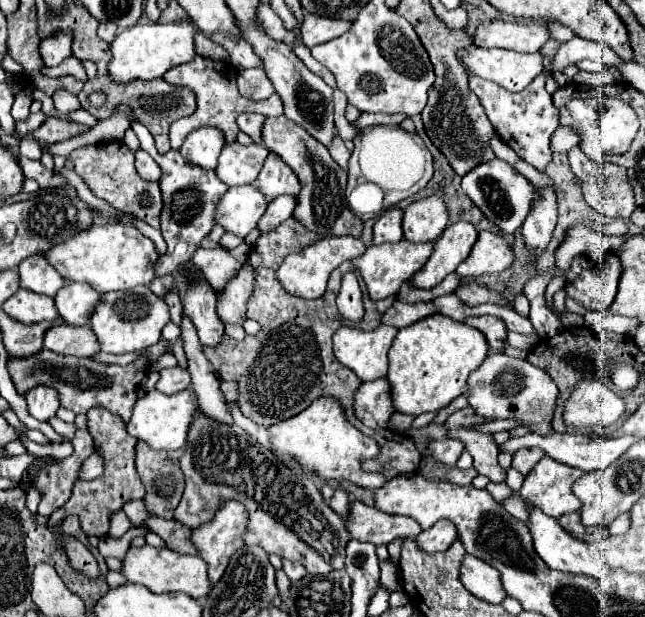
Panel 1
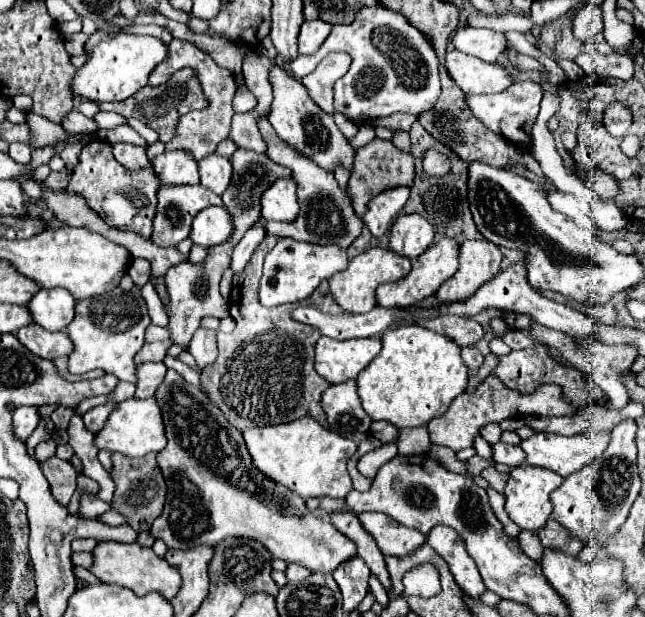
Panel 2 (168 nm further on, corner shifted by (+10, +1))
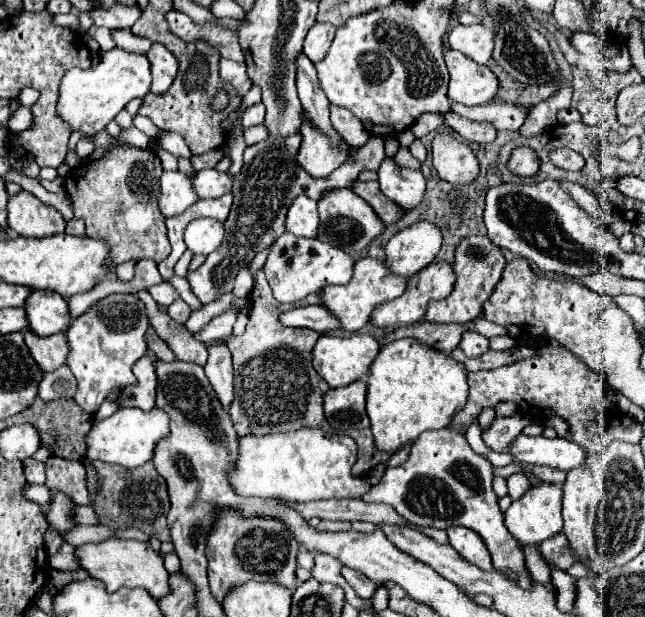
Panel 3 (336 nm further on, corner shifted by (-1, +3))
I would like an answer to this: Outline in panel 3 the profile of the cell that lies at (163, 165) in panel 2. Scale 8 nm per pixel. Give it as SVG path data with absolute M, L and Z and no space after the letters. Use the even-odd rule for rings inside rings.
M178 169L164 171L160 177L160 185L160 211L164 217L178 215L196 201L196 191L192 191L192 175L184 175Z

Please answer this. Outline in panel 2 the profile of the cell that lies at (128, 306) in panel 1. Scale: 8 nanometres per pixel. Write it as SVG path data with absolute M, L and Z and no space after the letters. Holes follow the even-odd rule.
M117 287L109 293L77 301L75 319L67 325L67 335L75 347L69 355L69 373L81 375L101 369L121 381L135 383L133 357L143 347L143 335L149 323L151 319L139 291L121 291Z

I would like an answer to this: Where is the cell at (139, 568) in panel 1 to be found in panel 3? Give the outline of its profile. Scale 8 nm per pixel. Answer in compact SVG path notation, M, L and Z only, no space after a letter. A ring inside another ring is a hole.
M106 539L98 545L88 543L80 545L76 549L76 555L80 559L80 567L84 567L94 579L100 579L106 583L108 591L118 591L120 587L142 587L146 589L152 597L160 599L170 593L170 573L164 567L164 559L158 551L150 547L150 543L140 543L140 541L124 541L124 539Z

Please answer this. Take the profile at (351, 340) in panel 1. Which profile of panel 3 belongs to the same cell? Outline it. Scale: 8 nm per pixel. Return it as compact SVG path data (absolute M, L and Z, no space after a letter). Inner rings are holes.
M352 333L352 335L322 335L312 351L314 355L314 369L320 371L320 377L334 389L334 387L346 387L354 381L366 379L370 375L370 365L380 353L380 343L372 335L362 335L362 333Z

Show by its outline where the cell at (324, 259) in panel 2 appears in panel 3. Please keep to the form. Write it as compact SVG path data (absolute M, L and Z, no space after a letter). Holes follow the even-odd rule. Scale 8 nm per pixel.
M284 233L274 241L272 251L264 263L264 273L274 291L274 297L280 303L296 303L328 285L348 283L352 277L352 267L354 257L346 251L340 251L340 247L332 247L320 239L300 239L292 233Z

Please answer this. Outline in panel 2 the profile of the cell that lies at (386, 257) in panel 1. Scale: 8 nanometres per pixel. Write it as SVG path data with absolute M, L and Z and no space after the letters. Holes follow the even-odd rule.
M373 247L351 259L345 271L329 279L331 295L345 313L369 313L375 307L375 289L381 283L393 283L407 277L409 271L411 271L411 261L405 261L405 257L397 257L397 253L389 253L389 249Z

